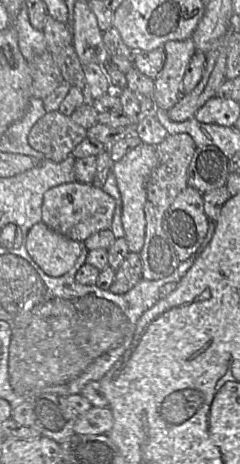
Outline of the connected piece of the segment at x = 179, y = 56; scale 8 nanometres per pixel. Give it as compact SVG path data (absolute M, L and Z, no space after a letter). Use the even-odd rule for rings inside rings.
M191 38L172 40L164 43L162 48L166 58L162 70L154 78L152 97L156 108L169 111L182 96L181 82L195 53L195 43Z

